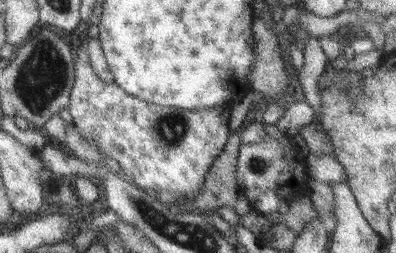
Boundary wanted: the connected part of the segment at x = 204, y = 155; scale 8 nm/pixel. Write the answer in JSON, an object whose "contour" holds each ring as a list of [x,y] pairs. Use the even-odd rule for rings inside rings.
{"contour":[[[78,49],[74,55],[75,83],[71,88],[68,107],[73,118],[73,123],[76,125],[76,128],[81,136],[85,136],[85,138],[91,138],[91,140],[95,142],[97,148],[99,148],[99,151],[103,152],[103,156],[106,158],[112,158],[112,160],[116,160],[116,162],[118,162],[118,166],[122,168],[122,172],[126,174],[126,178],[129,179],[134,185],[142,189],[148,188],[155,191],[166,190],[166,192],[174,192],[174,194],[178,194],[178,196],[187,196],[187,198],[184,198],[187,201],[192,200],[203,188],[203,185],[205,184],[206,173],[209,172],[210,167],[216,160],[216,157],[223,151],[223,148],[225,147],[225,144],[228,142],[229,136],[231,135],[230,128],[228,127],[228,120],[232,111],[230,102],[227,102],[222,106],[215,106],[214,108],[206,108],[205,110],[196,111],[181,111],[178,108],[150,104],[148,101],[140,100],[139,98],[130,96],[130,94],[124,92],[124,90],[122,90],[115,82],[108,84],[107,82],[100,80],[93,71],[87,51],[81,51]]]}

